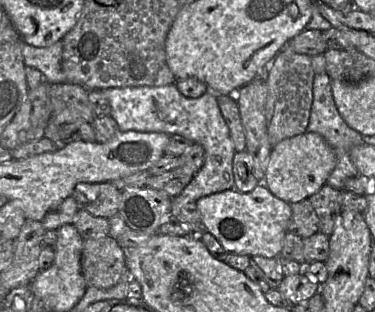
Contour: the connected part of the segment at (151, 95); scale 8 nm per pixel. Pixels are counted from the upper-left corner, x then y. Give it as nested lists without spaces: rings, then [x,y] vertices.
[[[175,84],[159,87],[137,86],[116,87],[101,90],[111,106],[111,117],[117,122],[121,132],[163,132],[168,135],[181,135],[193,143],[200,144],[205,150],[205,161],[200,170],[193,176],[189,184],[177,196],[184,203],[197,202],[200,198],[219,193],[234,187],[232,162],[235,152],[229,128],[221,114],[217,99],[206,92],[199,98],[188,98],[182,95]]]

